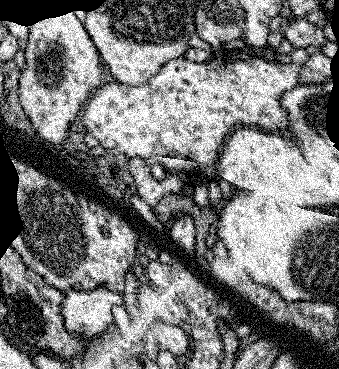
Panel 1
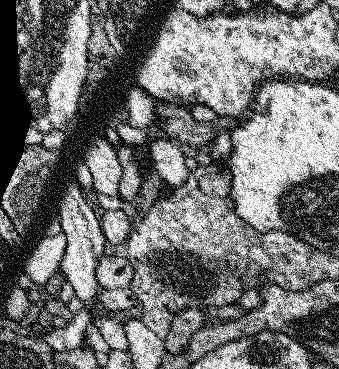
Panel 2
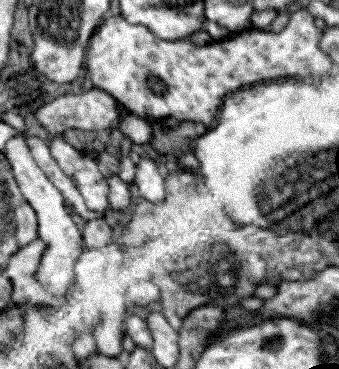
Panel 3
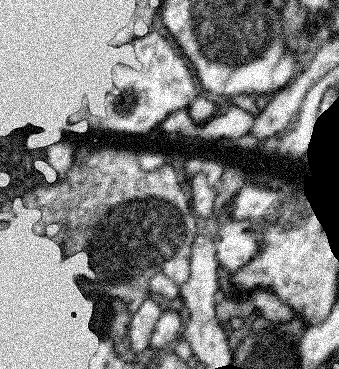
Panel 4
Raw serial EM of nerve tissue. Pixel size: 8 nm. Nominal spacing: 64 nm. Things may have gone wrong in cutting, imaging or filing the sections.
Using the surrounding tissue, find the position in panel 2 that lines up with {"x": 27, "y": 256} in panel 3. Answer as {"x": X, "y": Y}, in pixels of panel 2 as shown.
{"x": 51, "y": 244}

